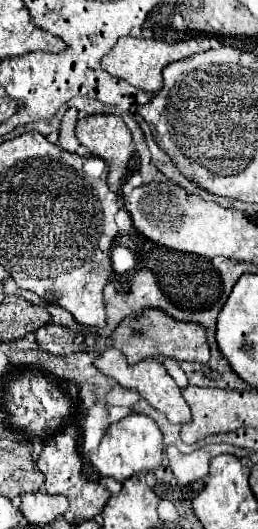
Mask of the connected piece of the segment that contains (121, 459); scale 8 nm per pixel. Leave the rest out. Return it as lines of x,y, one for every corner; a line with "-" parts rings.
131,411
121,421
109,425
109,429
105,431
101,439
99,449
91,453
89,457
91,457
91,463
97,467
97,471
103,477
115,477
117,481
125,481
133,477
135,473
155,471
161,463
161,453
163,453
163,437
155,421

